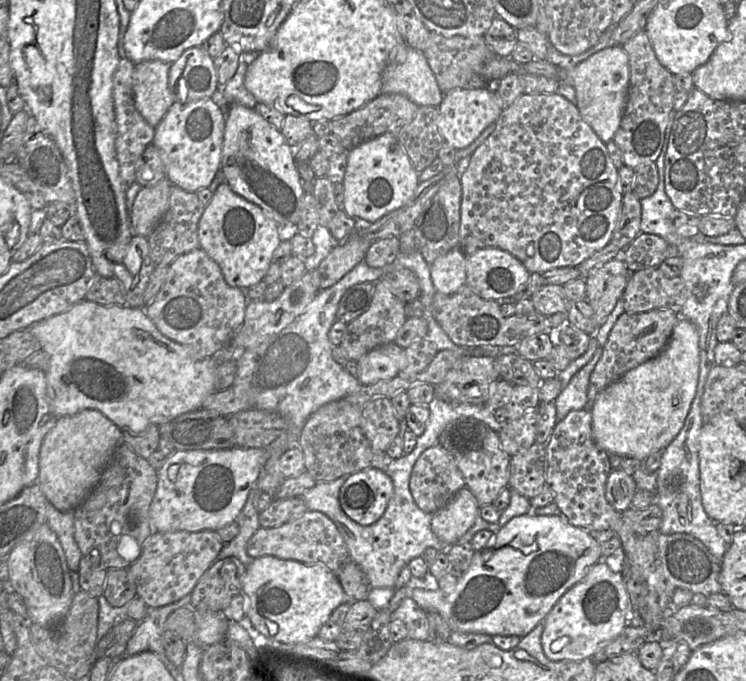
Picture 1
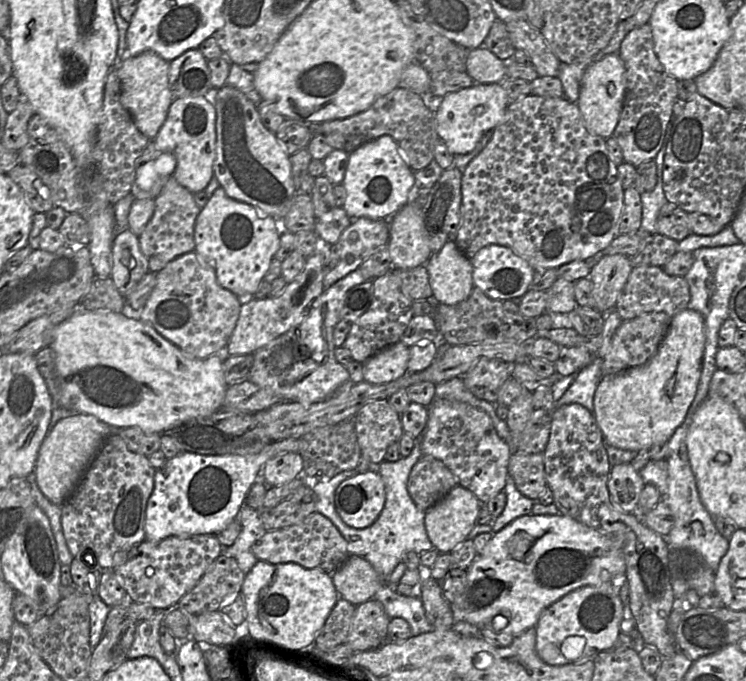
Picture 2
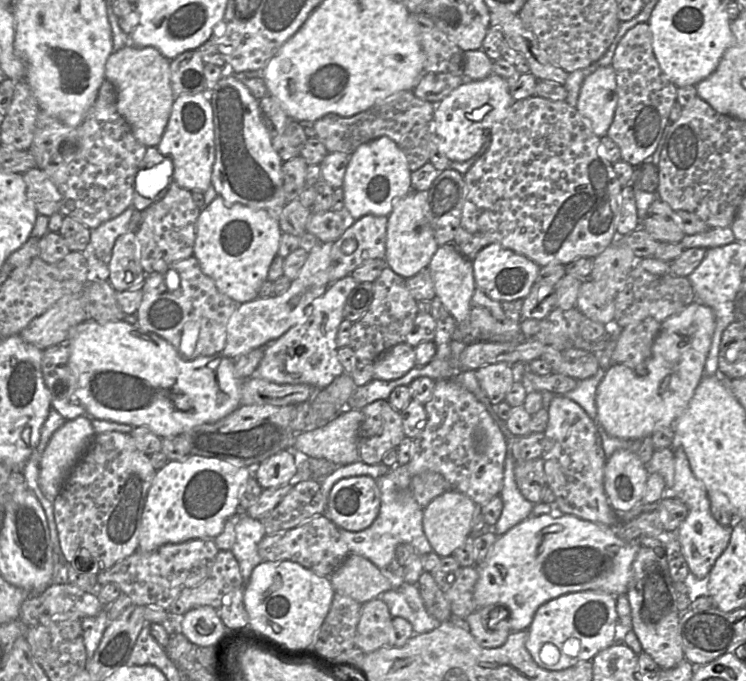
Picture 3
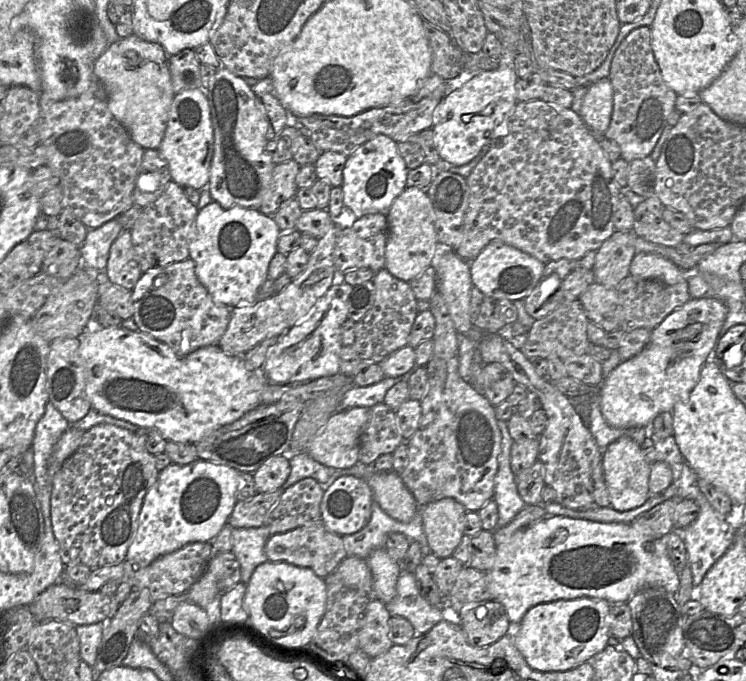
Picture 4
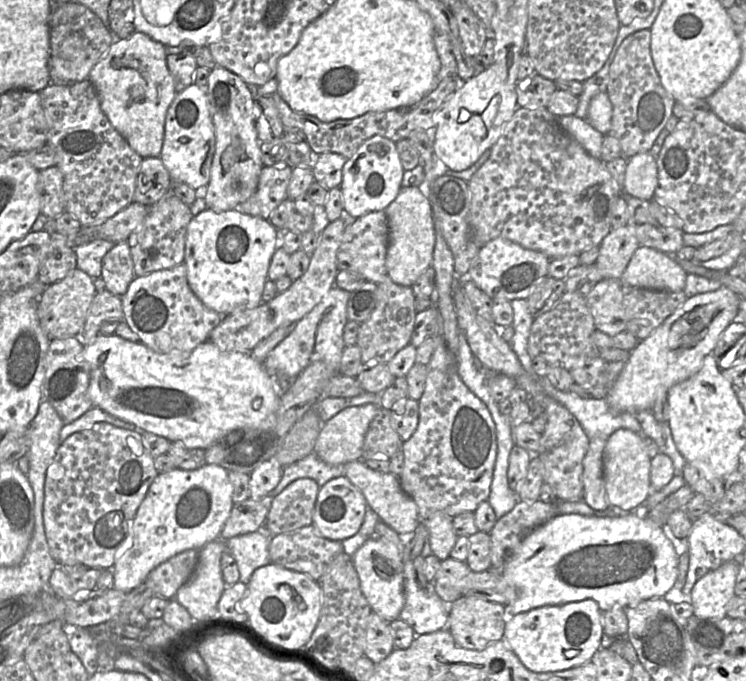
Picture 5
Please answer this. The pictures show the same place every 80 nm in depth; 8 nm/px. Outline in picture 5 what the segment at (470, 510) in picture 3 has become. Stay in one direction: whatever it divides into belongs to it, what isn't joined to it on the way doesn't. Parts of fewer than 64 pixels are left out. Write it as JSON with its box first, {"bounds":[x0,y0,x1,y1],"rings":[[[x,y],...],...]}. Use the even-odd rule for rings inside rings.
{"bounds":[422,512,458,561],"rings":[[[434,512],[422,521],[428,530],[432,554],[441,561],[449,558],[458,538],[453,529],[453,517],[443,512]]]}

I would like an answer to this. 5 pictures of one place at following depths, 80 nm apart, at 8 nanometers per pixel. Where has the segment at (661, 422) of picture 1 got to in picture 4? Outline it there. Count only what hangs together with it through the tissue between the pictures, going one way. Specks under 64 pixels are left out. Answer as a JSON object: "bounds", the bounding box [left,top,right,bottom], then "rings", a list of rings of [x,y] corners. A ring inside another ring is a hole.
{"bounds":[599,296,728,428],"rings":[[[708,296],[701,298],[691,298],[681,307],[675,309],[668,316],[666,316],[665,319],[652,330],[650,341],[647,346],[638,355],[623,361],[620,365],[618,365],[599,386],[599,405],[605,421],[614,428],[649,427],[653,419],[659,413],[666,411],[671,412],[676,403],[686,402],[691,391],[699,381],[702,367],[708,359],[713,357],[715,347],[719,339],[719,333],[726,319],[727,312],[728,308],[723,301],[712,296]]]}

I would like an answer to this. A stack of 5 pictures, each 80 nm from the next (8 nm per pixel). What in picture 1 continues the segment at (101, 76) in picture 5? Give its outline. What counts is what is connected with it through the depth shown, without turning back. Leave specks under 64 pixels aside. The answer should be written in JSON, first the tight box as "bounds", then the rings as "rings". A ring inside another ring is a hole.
{"bounds":[132,60,174,128],"rings":[[[147,60],[135,64],[132,91],[136,109],[156,128],[174,102],[168,88],[169,64]]]}

